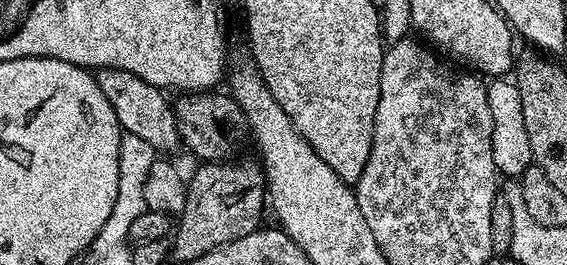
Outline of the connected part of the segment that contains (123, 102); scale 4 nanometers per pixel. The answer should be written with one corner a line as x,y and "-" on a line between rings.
106,67
95,72
96,84
106,93
106,101
110,101
110,109
114,109
114,117
118,117
124,131
142,137
157,153
172,151
181,146
176,114
172,111
172,103
166,101
159,88
142,81
134,73
126,73
122,69

